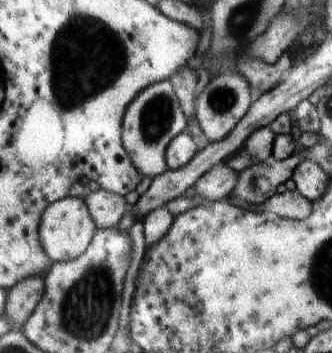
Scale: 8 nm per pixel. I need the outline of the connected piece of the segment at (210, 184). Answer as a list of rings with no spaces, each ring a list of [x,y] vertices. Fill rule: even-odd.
[[[227,164],[213,166],[209,172],[205,172],[197,182],[195,182],[195,194],[205,198],[207,202],[219,202],[219,200],[229,200],[231,192],[235,190],[237,184],[237,172],[231,170]]]

